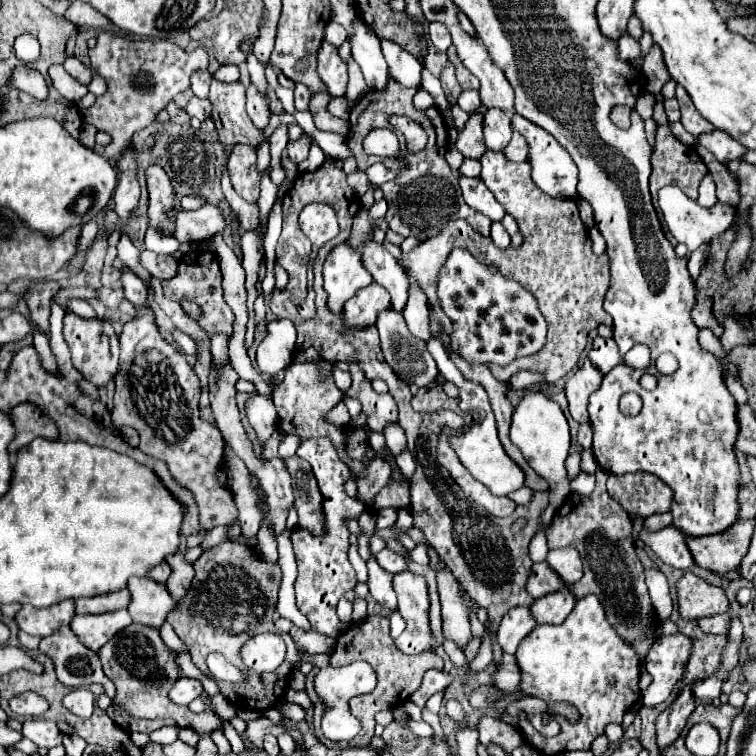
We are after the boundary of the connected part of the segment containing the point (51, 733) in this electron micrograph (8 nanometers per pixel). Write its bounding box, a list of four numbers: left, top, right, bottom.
[22,719,62,749]

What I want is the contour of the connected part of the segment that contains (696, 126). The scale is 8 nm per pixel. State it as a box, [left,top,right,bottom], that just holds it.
[676,85,712,135]

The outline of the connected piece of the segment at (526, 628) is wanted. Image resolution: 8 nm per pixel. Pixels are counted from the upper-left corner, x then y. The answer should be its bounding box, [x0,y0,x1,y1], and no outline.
[498,607,536,653]

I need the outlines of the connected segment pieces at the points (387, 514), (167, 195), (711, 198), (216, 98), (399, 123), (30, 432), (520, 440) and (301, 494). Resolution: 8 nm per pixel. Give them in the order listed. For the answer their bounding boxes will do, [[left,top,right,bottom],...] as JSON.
[[376,507,398,529],[146,165,176,235],[698,173,716,207],[210,79,264,147],[390,115,426,151],[8,403,58,457],[510,391,570,529],[284,457,326,537]]

